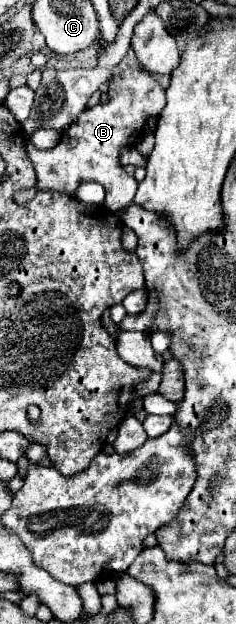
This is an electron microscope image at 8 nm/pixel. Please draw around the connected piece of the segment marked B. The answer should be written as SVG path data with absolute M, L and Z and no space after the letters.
M125 70L117 74L109 84L109 100L87 108L79 120L61 136L59 144L51 150L37 150L27 142L29 158L37 172L35 190L67 192L75 196L75 188L83 182L97 182L105 188L105 206L111 212L124 209L132 203L135 195L135 178L129 176L121 162L119 150L137 144L145 120L159 114L165 106L165 90L151 78L147 70Z

